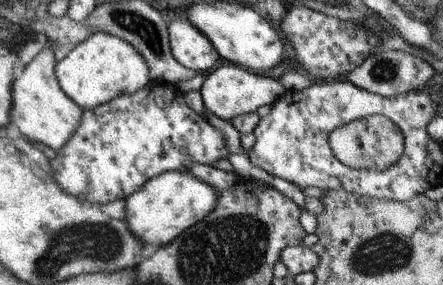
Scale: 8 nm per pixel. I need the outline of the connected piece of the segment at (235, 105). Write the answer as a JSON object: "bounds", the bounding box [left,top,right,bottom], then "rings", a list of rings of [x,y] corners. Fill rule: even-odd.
{"bounds":[199,62,284,121],"rings":[[[219,62],[215,68],[206,72],[199,94],[204,108],[222,121],[229,121],[233,116],[255,112],[263,104],[272,104],[284,93],[284,88],[269,76],[261,76],[243,70],[243,67]]]}

